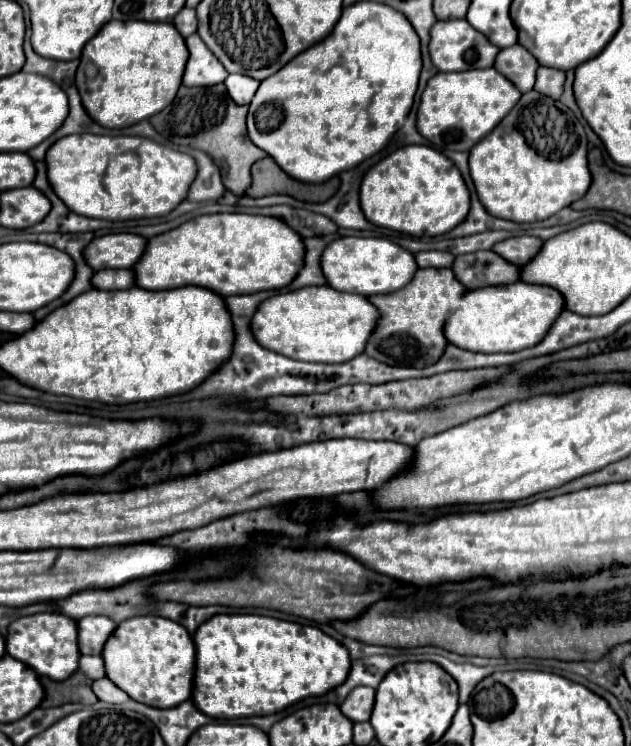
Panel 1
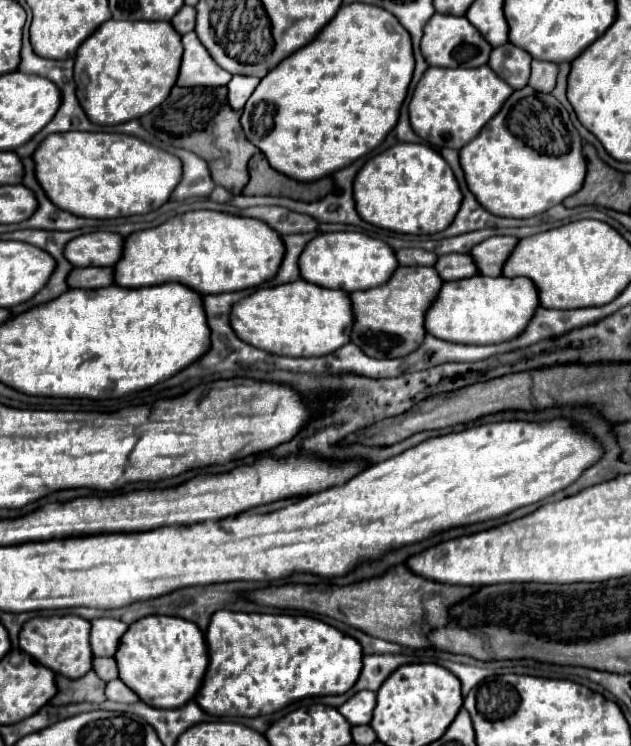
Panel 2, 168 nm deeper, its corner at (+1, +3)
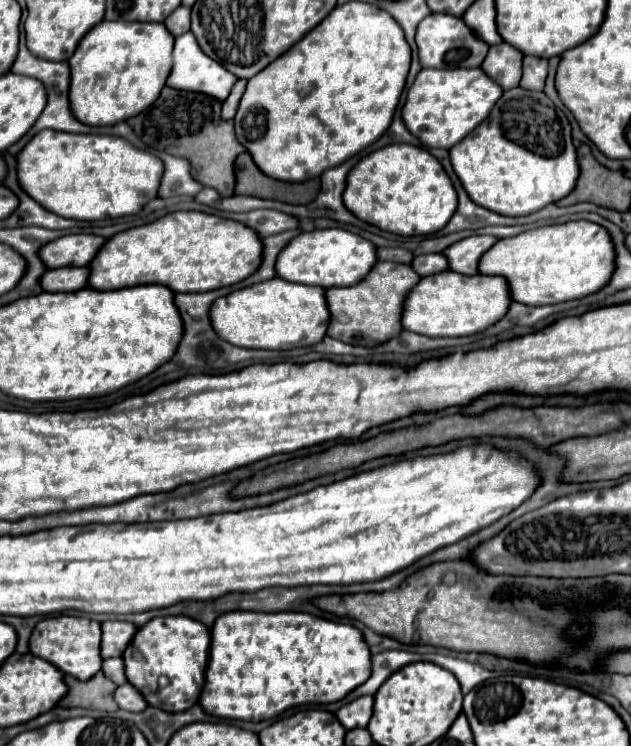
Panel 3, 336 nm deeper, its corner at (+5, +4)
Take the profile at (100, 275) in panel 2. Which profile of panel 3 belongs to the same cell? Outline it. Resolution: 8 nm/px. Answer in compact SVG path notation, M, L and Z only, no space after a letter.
M56 268L42 276L42 288L46 292L76 292L88 286L90 268Z

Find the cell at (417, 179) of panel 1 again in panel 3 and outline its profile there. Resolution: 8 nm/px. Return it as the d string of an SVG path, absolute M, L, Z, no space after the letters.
M388 144L364 156L350 170L344 204L356 218L380 230L424 237L442 230L450 220L456 208L456 190L442 164L428 150L412 144Z

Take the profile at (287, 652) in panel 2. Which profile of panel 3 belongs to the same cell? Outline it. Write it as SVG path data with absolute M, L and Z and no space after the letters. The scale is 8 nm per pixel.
M226 612L214 622L210 634L210 662L198 704L216 718L260 722L294 706L338 702L370 676L370 650L362 632L350 624L330 622L306 612Z

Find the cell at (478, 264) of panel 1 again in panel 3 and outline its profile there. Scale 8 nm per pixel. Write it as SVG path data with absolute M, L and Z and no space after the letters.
M422 254L422 256L416 256L416 258L412 260L412 268L414 268L420 276L432 276L432 274L450 270L448 260L446 260L446 256L442 256L442 254Z

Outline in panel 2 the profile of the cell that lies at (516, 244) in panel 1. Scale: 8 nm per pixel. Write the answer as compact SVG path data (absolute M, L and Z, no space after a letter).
M490 237L472 247L470 257L478 261L478 273L488 277L500 277L502 265L508 259L510 251L516 247L516 243L516 237Z

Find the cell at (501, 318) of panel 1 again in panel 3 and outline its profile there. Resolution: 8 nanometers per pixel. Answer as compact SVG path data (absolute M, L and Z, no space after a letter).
M440 272L438 276L426 276L414 286L404 302L402 326L422 336L456 338L484 332L500 322L512 304L510 284L502 276L466 276L458 272Z

